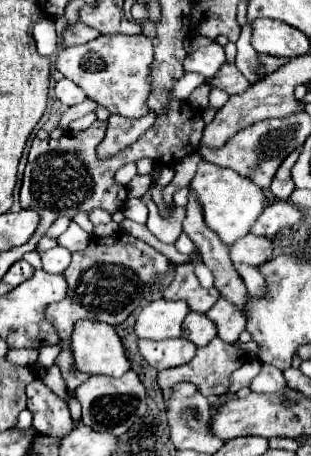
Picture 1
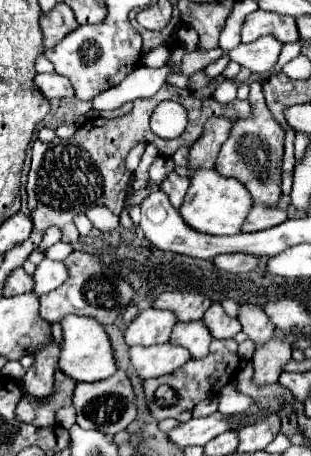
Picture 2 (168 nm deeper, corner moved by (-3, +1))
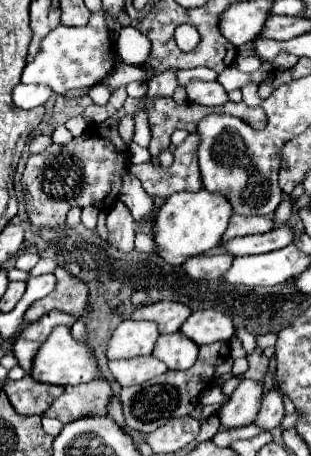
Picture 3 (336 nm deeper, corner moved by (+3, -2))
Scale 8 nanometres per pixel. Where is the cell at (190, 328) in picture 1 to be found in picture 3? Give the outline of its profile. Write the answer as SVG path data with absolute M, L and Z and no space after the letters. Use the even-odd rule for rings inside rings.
M182 333L160 335L152 355L168 365L168 369L190 369L198 359L198 345Z

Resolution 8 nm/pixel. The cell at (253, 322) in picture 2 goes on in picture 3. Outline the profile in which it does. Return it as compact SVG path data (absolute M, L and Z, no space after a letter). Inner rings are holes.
M256 347L254 355L248 357L248 363L250 363L250 367L248 367L248 371L244 373L244 377L254 379L254 381L258 381L258 383L264 383L264 377L266 377L266 373L268 373L268 365L270 365L270 359L262 355L262 349L260 349L260 347Z

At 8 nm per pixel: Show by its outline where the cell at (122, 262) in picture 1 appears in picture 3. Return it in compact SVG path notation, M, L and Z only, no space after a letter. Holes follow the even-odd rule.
M58 267L54 275L56 275L54 291L44 299L38 299L32 307L28 307L28 311L24 313L24 323L32 323L52 309L72 313L76 317L82 317L86 313L88 287L62 267Z

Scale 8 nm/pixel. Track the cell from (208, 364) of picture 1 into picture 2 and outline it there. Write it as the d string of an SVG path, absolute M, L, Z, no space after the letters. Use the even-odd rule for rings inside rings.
M212 340L210 354L206 358L190 360L178 372L170 372L170 376L162 378L150 378L144 382L144 392L148 398L150 412L156 420L166 420L166 418L176 418L180 422L188 422L192 418L192 408L196 402L204 398L214 398L220 394L220 390L234 382L240 372L240 358L238 358L238 344L236 340ZM164 388L164 390L160 390ZM160 392L160 394L158 394Z

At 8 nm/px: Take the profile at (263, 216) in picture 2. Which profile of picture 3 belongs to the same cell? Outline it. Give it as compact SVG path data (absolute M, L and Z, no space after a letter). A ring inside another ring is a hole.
M232 215L228 229L224 233L222 243L234 237L244 237L244 235L256 235L256 233L266 233L274 227L270 217L244 217L244 215Z

